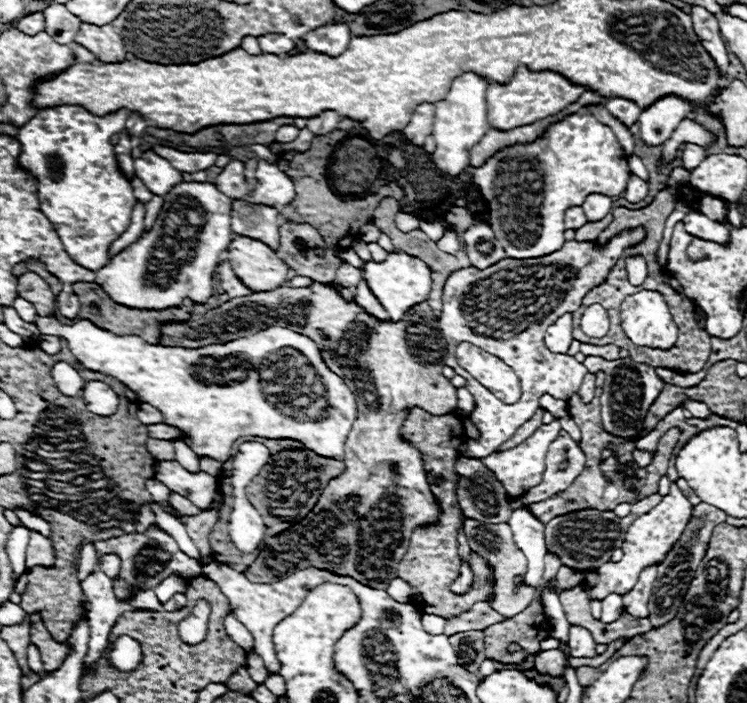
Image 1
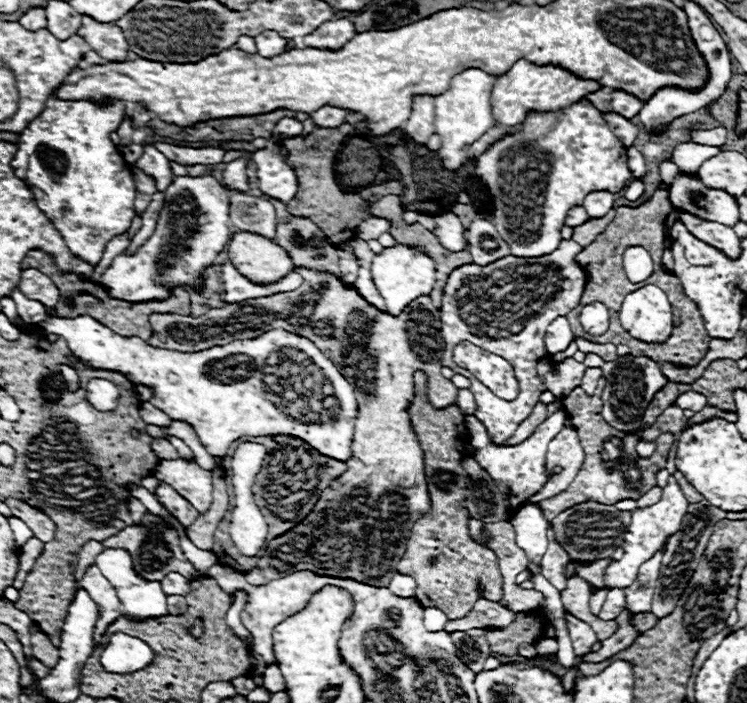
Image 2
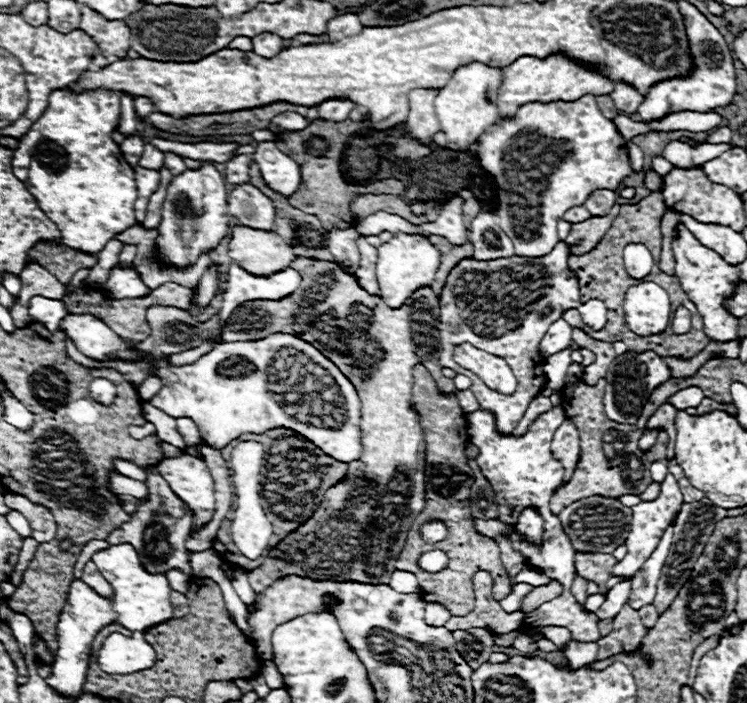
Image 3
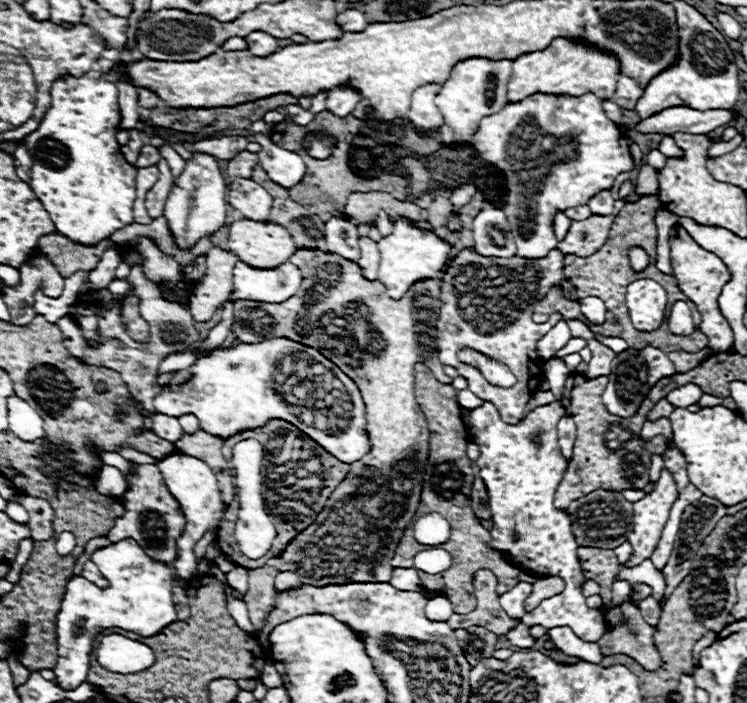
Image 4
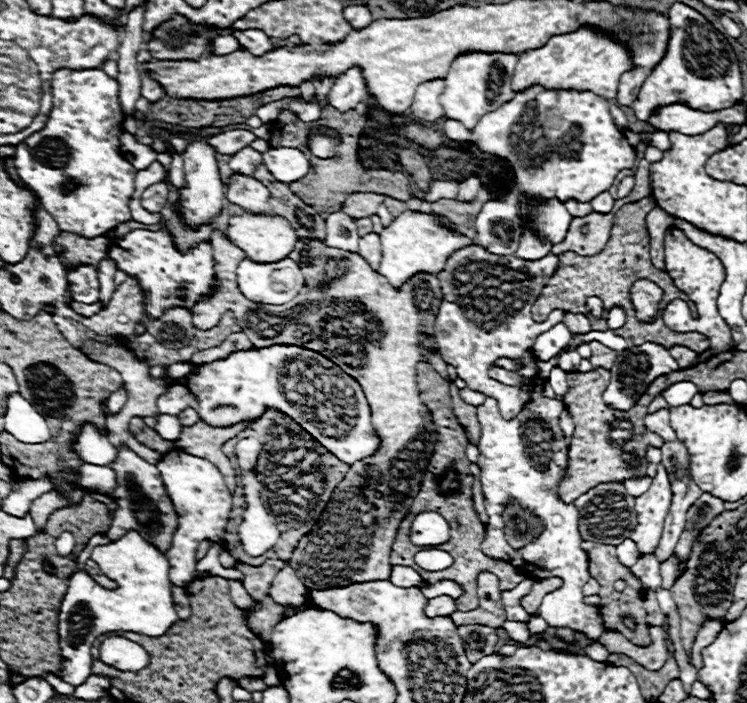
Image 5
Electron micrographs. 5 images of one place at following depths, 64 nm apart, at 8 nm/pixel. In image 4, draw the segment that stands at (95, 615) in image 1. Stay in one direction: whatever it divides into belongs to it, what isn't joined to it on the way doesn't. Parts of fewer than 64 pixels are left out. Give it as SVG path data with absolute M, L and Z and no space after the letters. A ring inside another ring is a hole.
M90 560L84 564L84 572L82 572L82 576L88 578L88 580L90 580L92 584L96 584L98 588L108 588L108 586L110 586L108 580L106 580L106 578L100 574L100 570L96 568L96 564L90 562Z

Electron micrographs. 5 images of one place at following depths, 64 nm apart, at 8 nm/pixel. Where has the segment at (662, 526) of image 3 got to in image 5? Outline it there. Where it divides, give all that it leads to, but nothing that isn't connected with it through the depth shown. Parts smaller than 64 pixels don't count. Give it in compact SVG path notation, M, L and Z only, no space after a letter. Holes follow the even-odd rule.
M658 466L656 476L664 476L666 480L652 482L648 492L636 498L634 510L637 514L638 525L628 534L628 538L636 542L640 556L652 554L656 550L658 540L662 536L662 526L672 502L672 486L664 466Z

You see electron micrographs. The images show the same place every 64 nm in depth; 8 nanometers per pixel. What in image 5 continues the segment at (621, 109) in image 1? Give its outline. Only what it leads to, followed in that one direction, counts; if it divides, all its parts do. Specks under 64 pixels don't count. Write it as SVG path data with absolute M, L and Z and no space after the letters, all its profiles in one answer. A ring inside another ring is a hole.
M634 68L634 70L628 70L620 76L620 82L618 82L618 94L616 94L616 102L620 106L632 106L632 102L636 100L644 80L648 78L648 70L640 70L640 68Z

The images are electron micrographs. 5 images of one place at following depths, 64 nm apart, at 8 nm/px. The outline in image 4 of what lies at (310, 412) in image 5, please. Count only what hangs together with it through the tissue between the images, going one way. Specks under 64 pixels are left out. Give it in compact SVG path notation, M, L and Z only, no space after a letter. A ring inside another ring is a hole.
M272 338L260 344L220 346L212 350L210 356L198 358L190 368L174 372L170 384L174 388L164 388L154 398L154 408L176 418L194 414L200 420L200 428L204 432L220 438L230 438L244 430L256 430L268 420L280 418L300 428L328 454L346 464L360 460L370 450L366 436L366 412L358 386L318 350L290 338ZM286 372L296 372L296 386L304 392L304 404L314 404L310 408L318 416L316 422L300 420L294 412L288 410L282 394L276 392L276 376L286 376Z

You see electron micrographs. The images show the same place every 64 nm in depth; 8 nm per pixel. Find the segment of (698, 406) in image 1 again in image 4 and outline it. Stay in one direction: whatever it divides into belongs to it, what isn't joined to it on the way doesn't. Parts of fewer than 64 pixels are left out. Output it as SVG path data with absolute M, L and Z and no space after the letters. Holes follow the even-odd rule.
M686 384L686 386L680 386L680 388L672 390L672 392L666 396L666 400L670 400L672 406L676 406L676 408L680 408L680 406L688 408L688 406L692 406L700 396L702 396L702 390L700 390L696 384Z

